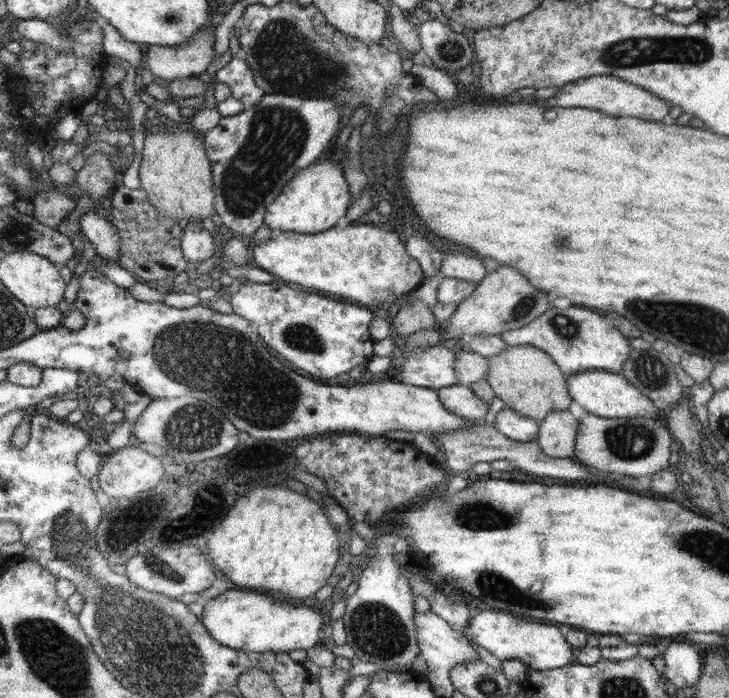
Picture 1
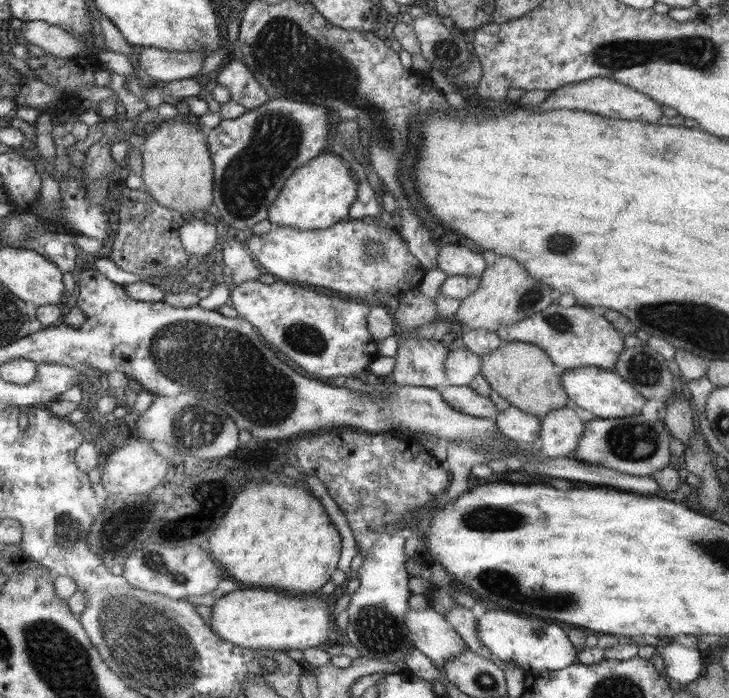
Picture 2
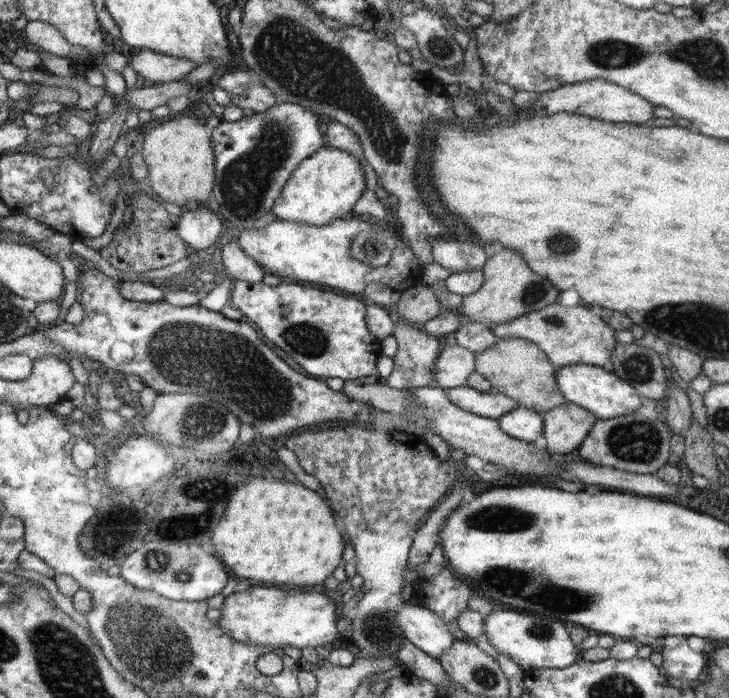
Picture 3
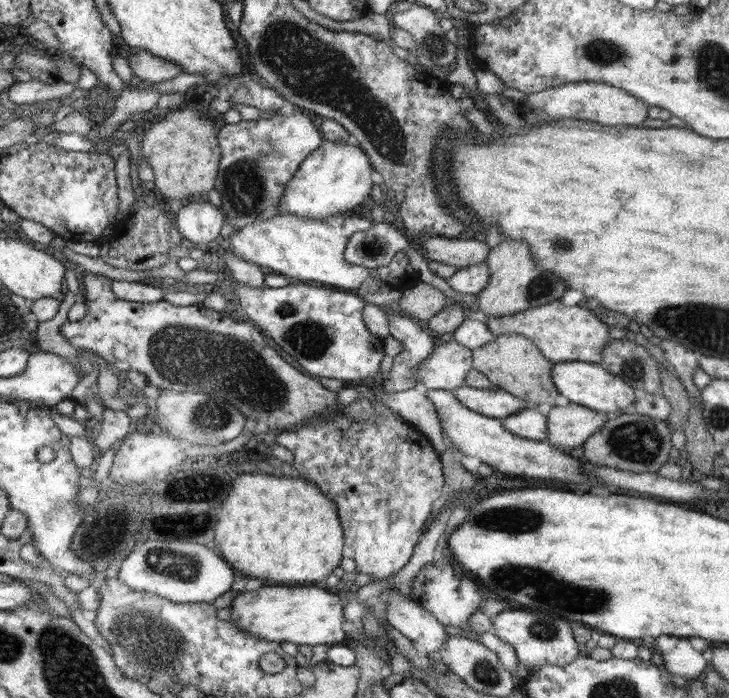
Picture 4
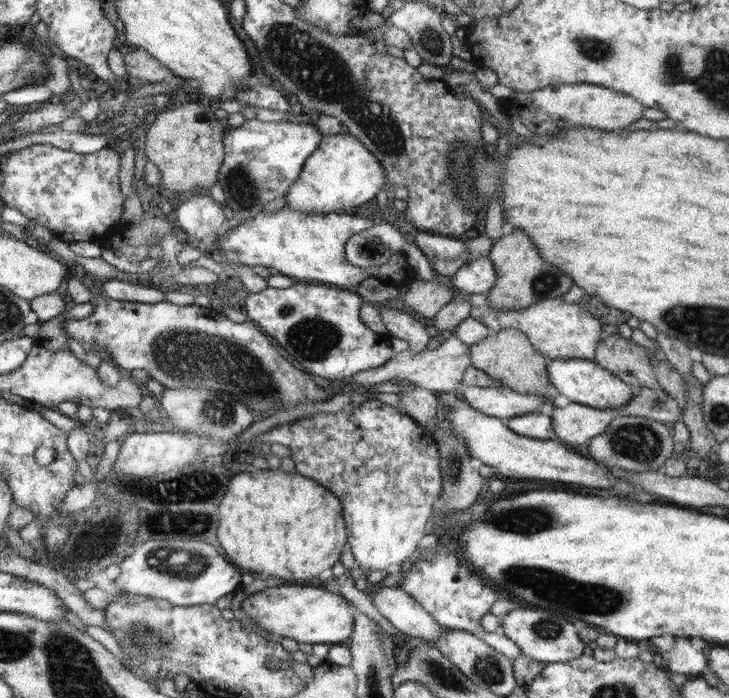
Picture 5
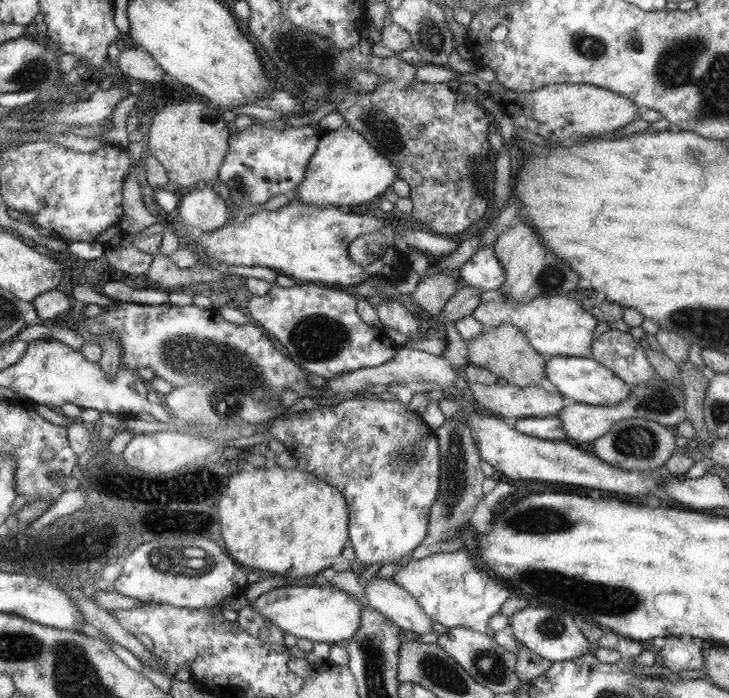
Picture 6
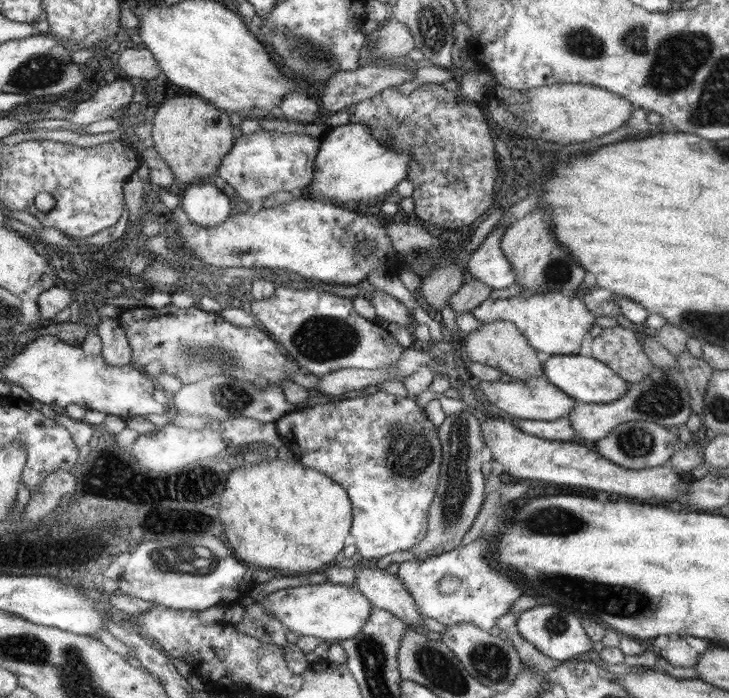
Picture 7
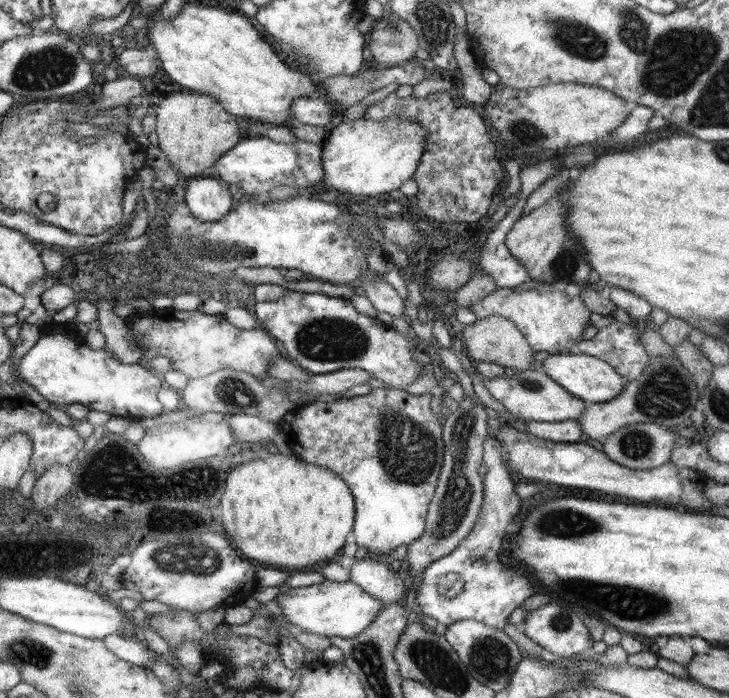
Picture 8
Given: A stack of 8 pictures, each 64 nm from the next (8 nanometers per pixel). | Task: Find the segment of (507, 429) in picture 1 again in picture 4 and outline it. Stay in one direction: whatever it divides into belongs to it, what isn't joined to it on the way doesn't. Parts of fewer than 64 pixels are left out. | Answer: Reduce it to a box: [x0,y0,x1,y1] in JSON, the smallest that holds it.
[502,408,548,440]

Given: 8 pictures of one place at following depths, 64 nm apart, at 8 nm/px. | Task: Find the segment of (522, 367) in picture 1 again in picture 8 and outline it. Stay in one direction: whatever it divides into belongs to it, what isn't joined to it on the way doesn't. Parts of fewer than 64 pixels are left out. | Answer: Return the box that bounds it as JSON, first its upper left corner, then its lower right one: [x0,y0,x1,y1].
[455,314,535,372]

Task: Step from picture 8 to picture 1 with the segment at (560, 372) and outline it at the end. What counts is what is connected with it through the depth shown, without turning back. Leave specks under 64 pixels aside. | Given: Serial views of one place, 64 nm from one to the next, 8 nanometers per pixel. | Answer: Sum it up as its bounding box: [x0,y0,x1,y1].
[567,371,660,419]

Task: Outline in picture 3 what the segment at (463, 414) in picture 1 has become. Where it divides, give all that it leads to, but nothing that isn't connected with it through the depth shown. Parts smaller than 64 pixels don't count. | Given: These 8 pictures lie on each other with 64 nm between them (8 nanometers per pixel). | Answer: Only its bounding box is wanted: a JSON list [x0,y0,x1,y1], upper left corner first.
[445,385,519,420]

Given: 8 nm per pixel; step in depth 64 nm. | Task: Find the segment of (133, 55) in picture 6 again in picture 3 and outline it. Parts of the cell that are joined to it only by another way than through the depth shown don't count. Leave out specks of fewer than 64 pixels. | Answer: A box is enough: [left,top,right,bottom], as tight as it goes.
[130,49,196,84]

